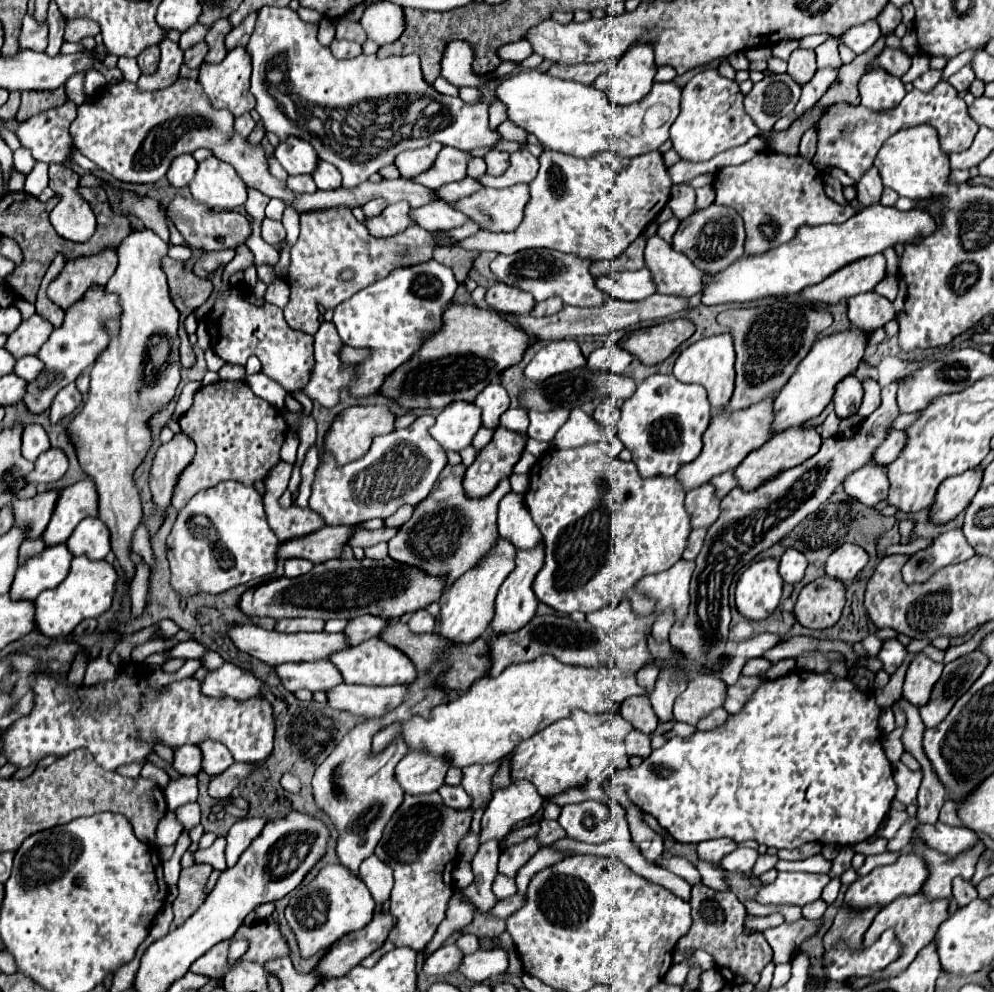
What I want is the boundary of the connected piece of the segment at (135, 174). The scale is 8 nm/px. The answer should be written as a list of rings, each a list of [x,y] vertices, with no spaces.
[[[182,77],[172,87],[162,89],[162,91],[152,91],[152,93],[150,91],[140,91],[136,87],[136,83],[130,83],[130,81],[118,81],[114,85],[106,85],[92,101],[78,107],[78,117],[70,127],[70,135],[74,139],[76,149],[84,157],[88,157],[100,169],[104,169],[106,173],[110,173],[112,177],[116,177],[118,181],[124,181],[124,183],[156,183],[158,179],[162,179],[166,175],[174,157],[178,157],[182,153],[194,153],[196,149],[204,147],[204,149],[210,149],[214,153],[214,157],[218,157],[220,161],[230,163],[248,187],[258,189],[260,193],[264,193],[270,199],[274,197],[274,199],[284,201],[286,207],[294,207],[298,213],[328,211],[328,209],[340,209],[340,207],[354,209],[354,207],[362,207],[370,199],[378,199],[378,197],[382,197],[388,203],[408,201],[410,207],[422,207],[426,203],[436,201],[434,191],[430,191],[428,187],[418,187],[418,183],[412,183],[412,181],[402,179],[402,177],[394,179],[394,181],[384,179],[380,183],[366,181],[366,183],[362,183],[358,187],[352,187],[352,189],[340,187],[338,191],[316,191],[312,195],[298,195],[298,193],[290,191],[282,181],[278,181],[276,177],[270,175],[268,161],[266,161],[266,155],[264,155],[264,147],[248,143],[248,139],[244,139],[242,135],[238,135],[234,131],[234,115],[230,115],[228,109],[214,109],[210,99],[202,91],[202,85],[198,81],[182,79]]]

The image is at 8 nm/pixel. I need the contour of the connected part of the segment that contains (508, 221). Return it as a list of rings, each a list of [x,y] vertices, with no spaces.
[[[520,183],[506,189],[480,189],[468,197],[454,201],[452,207],[456,211],[462,211],[484,231],[506,233],[514,231],[514,227],[522,223],[528,199],[528,185]]]

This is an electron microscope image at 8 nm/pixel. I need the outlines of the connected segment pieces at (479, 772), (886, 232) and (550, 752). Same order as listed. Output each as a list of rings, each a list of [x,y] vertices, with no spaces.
[[[498,761],[496,763],[488,763],[488,765],[470,765],[462,769],[462,787],[464,791],[472,797],[472,807],[470,811],[454,811],[450,807],[446,807],[442,803],[442,797],[434,791],[428,795],[406,795],[402,805],[398,807],[398,811],[392,815],[392,819],[388,821],[384,835],[376,847],[376,857],[384,863],[388,863],[394,871],[394,889],[392,889],[392,905],[390,905],[390,913],[398,919],[396,927],[390,931],[386,943],[376,949],[372,955],[368,955],[360,963],[364,967],[374,966],[380,957],[396,947],[410,947],[414,951],[420,951],[422,947],[426,947],[430,943],[430,939],[434,937],[438,925],[444,921],[446,917],[446,909],[448,909],[448,901],[454,893],[454,883],[452,883],[452,871],[458,863],[458,851],[456,851],[456,843],[470,831],[470,821],[472,821],[472,813],[484,803],[490,801],[492,791],[490,791],[490,777],[494,775],[494,771],[498,771]]]
[[[880,203],[864,207],[842,225],[804,225],[788,243],[762,255],[742,255],[724,271],[704,275],[702,305],[746,303],[770,295],[778,297],[800,293],[804,287],[824,281],[828,275],[856,259],[882,253],[886,247],[894,247],[896,243],[916,243],[916,239],[930,235],[930,231],[934,231],[934,219],[930,219],[928,211],[898,211],[896,207],[884,207]]]
[[[572,711],[570,717],[560,719],[530,739],[522,741],[510,755],[510,779],[534,783],[540,797],[554,797],[572,787],[584,787],[588,773],[594,767],[614,765],[624,755],[624,737],[632,725],[620,713],[590,715]]]

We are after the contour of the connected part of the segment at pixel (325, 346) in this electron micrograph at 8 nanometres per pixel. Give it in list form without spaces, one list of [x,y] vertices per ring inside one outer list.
[[[324,321],[314,335],[314,375],[310,385],[302,389],[310,399],[316,399],[324,407],[334,407],[338,403],[338,393],[346,389],[346,383],[354,375],[354,365],[342,367],[338,359],[340,347],[342,341],[338,339],[334,325]]]

